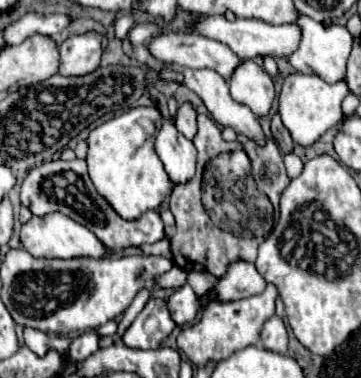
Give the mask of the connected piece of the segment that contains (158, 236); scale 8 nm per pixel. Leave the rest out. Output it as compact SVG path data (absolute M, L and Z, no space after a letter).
M54 159L54 161L42 163L40 167L34 167L22 183L20 201L24 207L28 207L32 211L32 215L44 217L48 213L62 213L62 215L74 219L76 223L88 227L108 249L114 249L114 251L132 247L132 245L156 243L156 241L166 239L164 223L162 223L158 211L146 211L144 215L140 215L138 219L132 219L132 221L122 219L112 209L112 205L96 191L94 183L90 181L88 165L84 159L74 159L74 161Z

